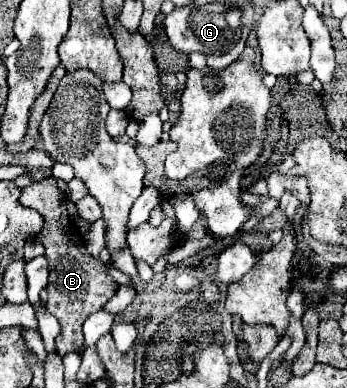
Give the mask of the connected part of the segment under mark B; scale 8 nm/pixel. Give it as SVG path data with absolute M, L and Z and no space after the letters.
M48 177L42 183L30 183L20 193L20 203L24 207L32 207L44 217L44 227L40 231L40 241L46 247L46 257L50 261L50 283L46 287L48 291L48 303L46 309L60 321L62 333L56 337L56 353L64 357L66 353L80 353L84 343L82 325L88 315L100 311L106 301L116 293L118 283L108 275L106 265L100 259L94 259L86 247L80 231L74 227L66 213L68 197L64 191L58 189L56 179Z

